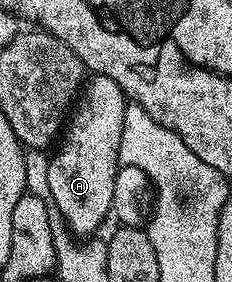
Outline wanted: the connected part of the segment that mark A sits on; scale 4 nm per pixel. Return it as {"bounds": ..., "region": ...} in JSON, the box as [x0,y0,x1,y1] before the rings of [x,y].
{"bounds":[47,74,127,236],"region":[[[93,74],[81,86],[79,97],[72,107],[67,118],[67,125],[63,130],[63,137],[60,139],[61,147],[49,160],[47,168],[47,185],[51,188],[53,203],[59,208],[65,225],[68,226],[74,236],[93,236],[97,229],[105,222],[105,217],[110,217],[113,209],[113,197],[115,196],[115,176],[119,169],[121,157],[121,137],[123,136],[123,116],[127,99],[125,93],[111,80],[102,74]]]}

